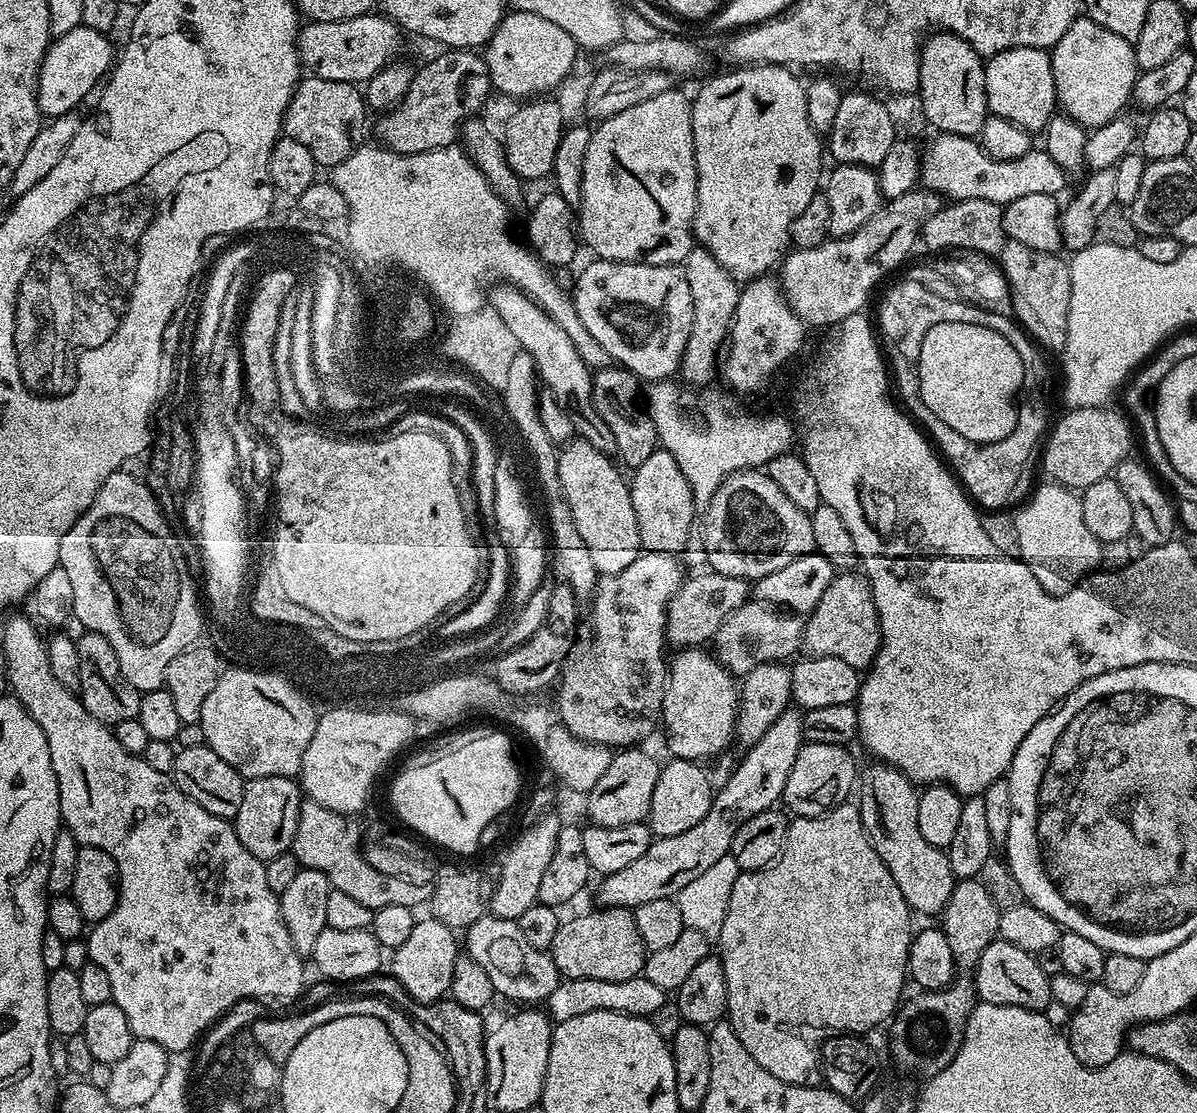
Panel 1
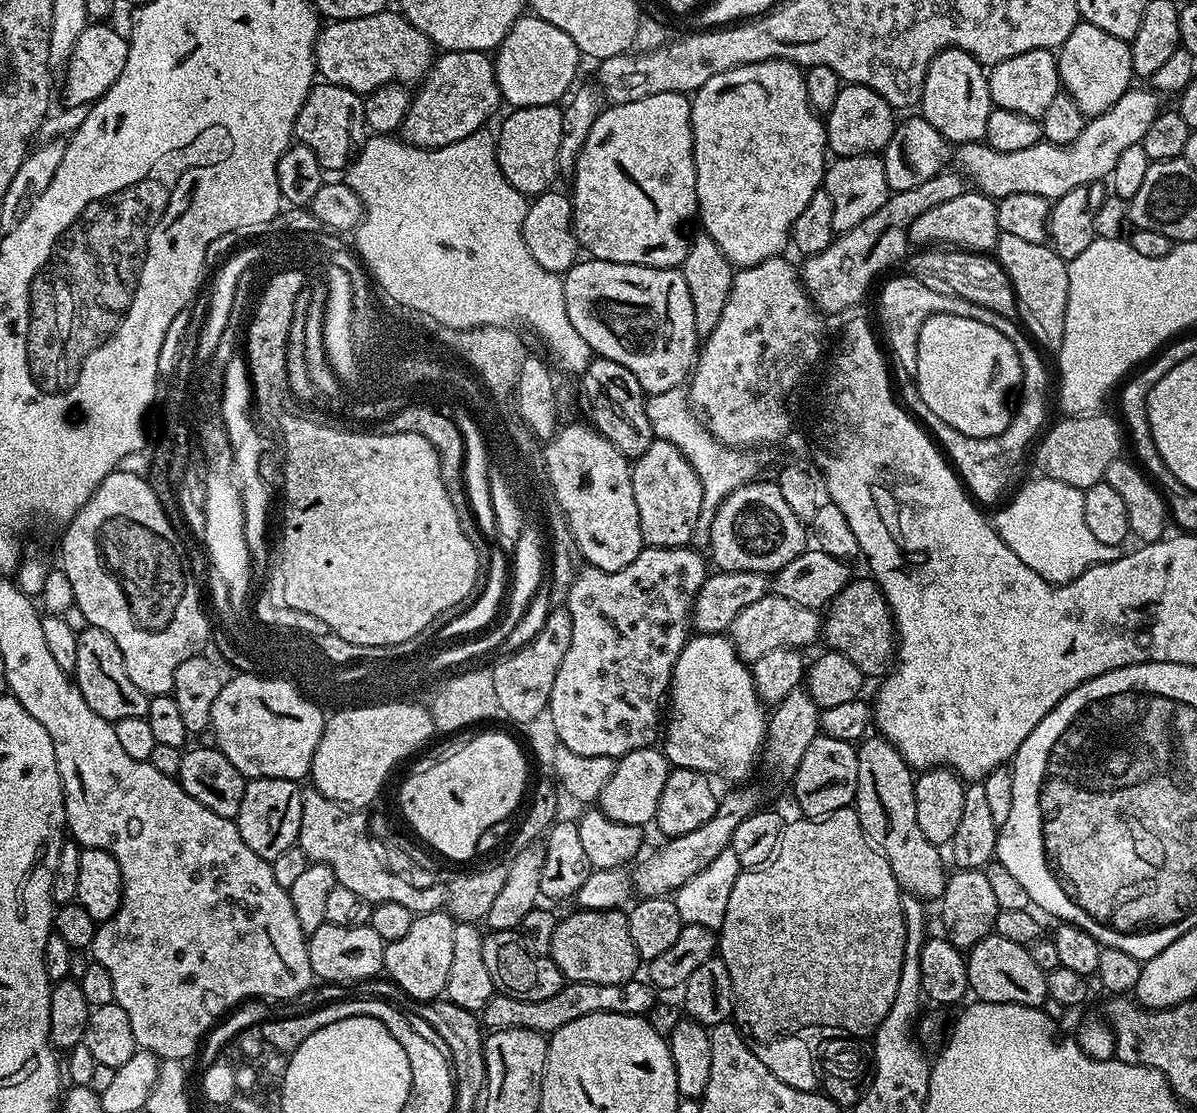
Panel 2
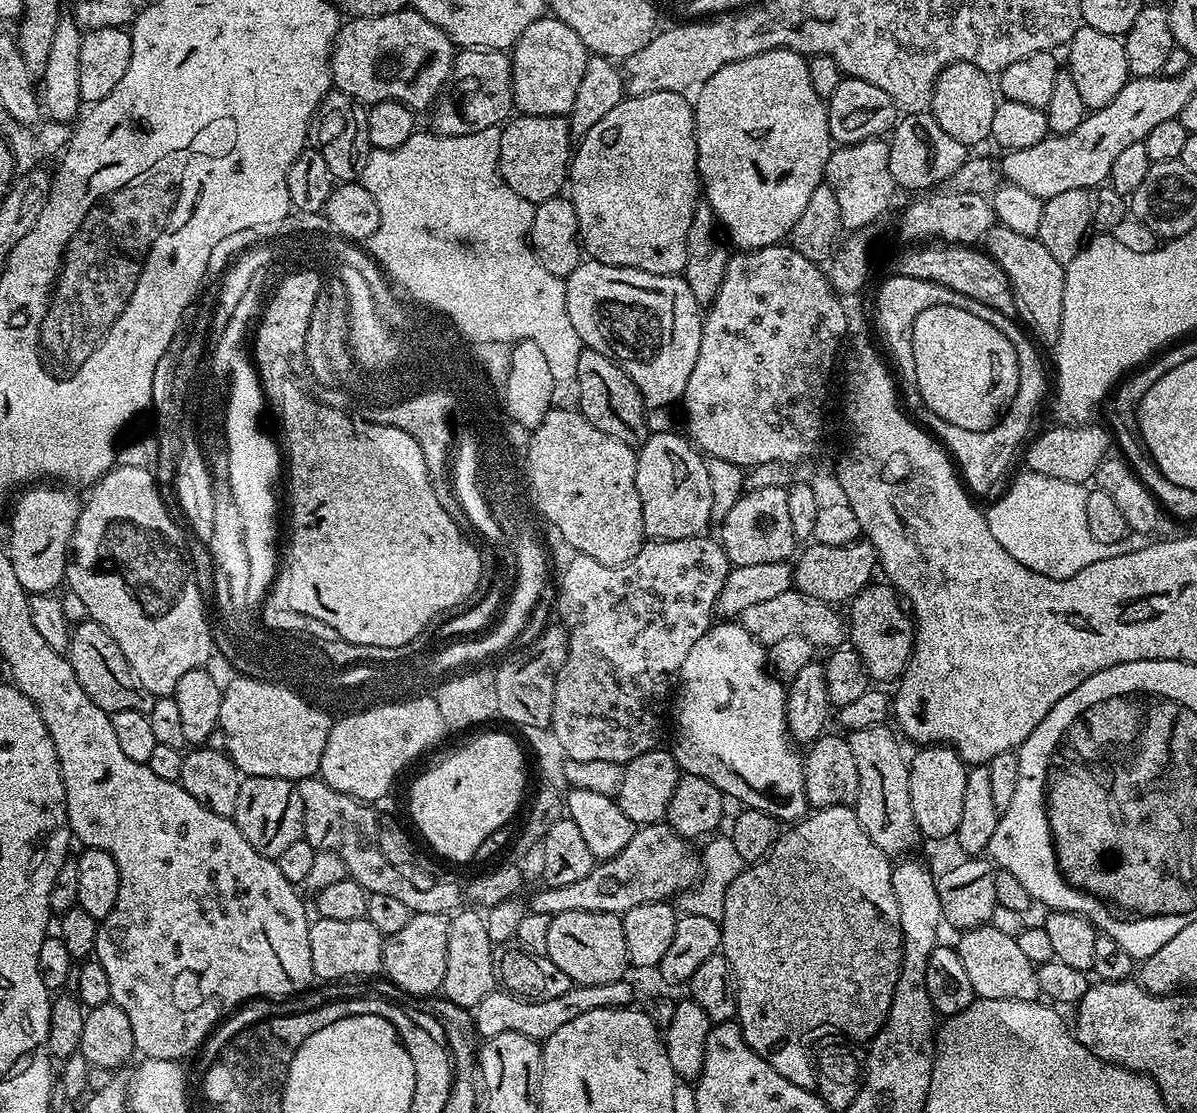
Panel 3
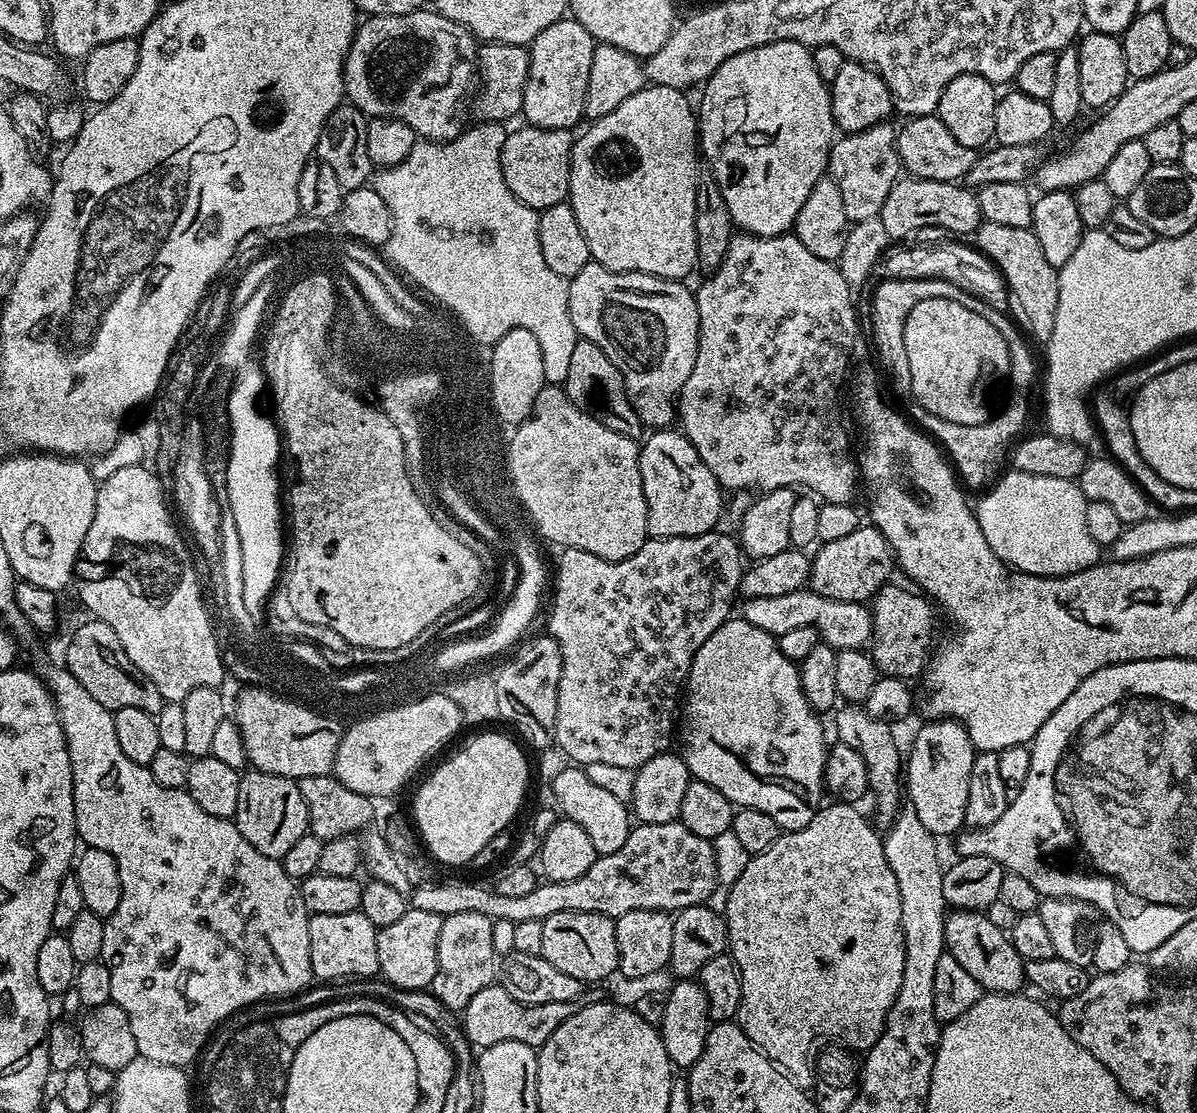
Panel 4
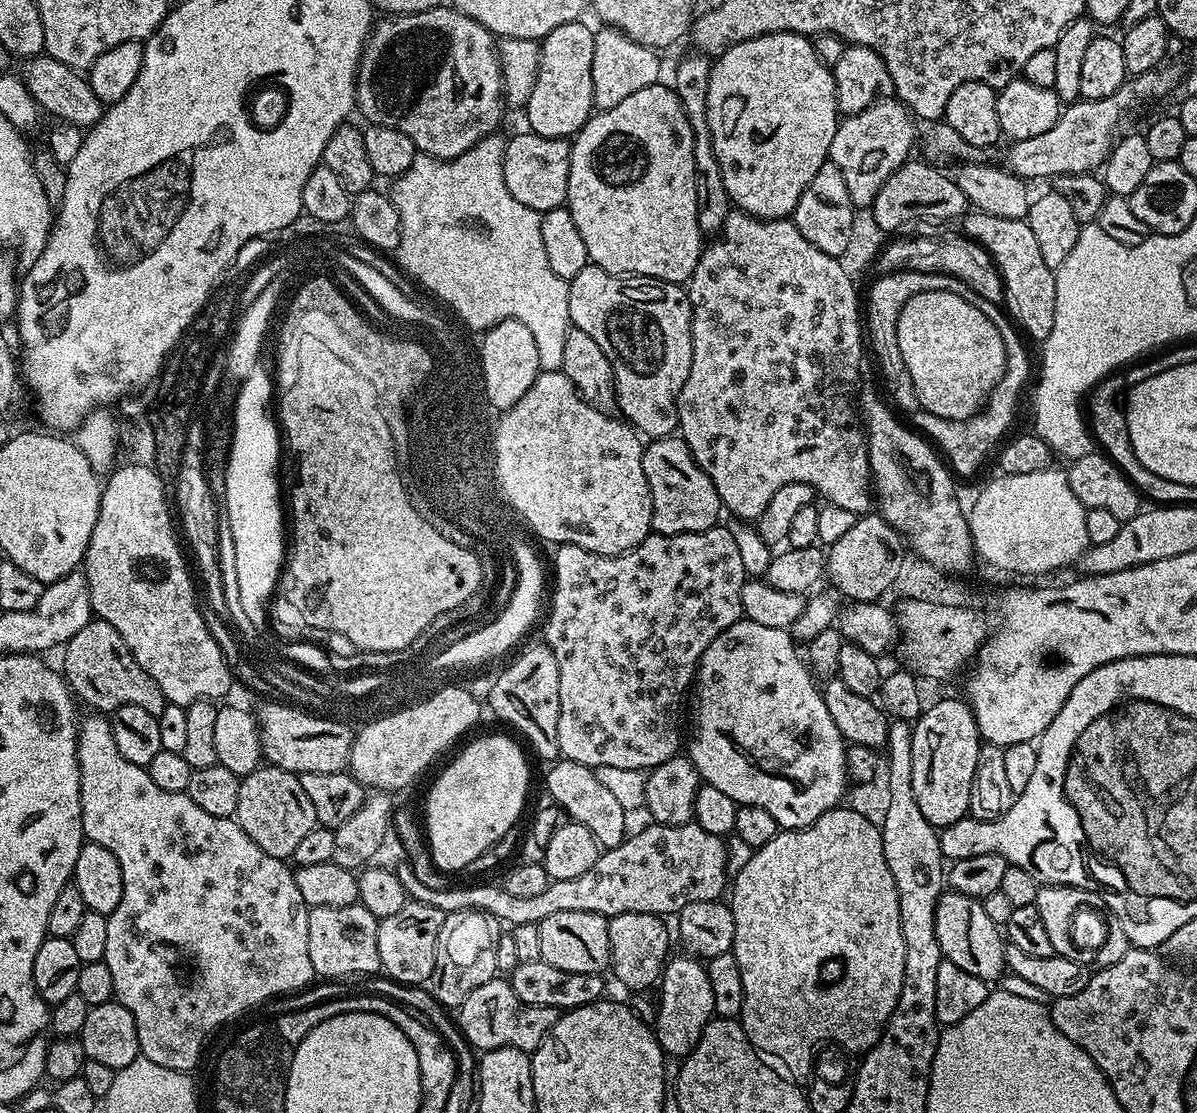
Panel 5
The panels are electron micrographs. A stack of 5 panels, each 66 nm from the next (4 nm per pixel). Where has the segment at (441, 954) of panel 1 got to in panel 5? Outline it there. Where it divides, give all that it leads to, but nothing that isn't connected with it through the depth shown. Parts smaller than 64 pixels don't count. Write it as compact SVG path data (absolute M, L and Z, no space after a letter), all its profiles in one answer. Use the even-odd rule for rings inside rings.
M409 899L402 910L378 921L378 958L388 980L413 986L424 986L431 981L434 954L438 950L438 930L442 930L445 915L438 906Z

